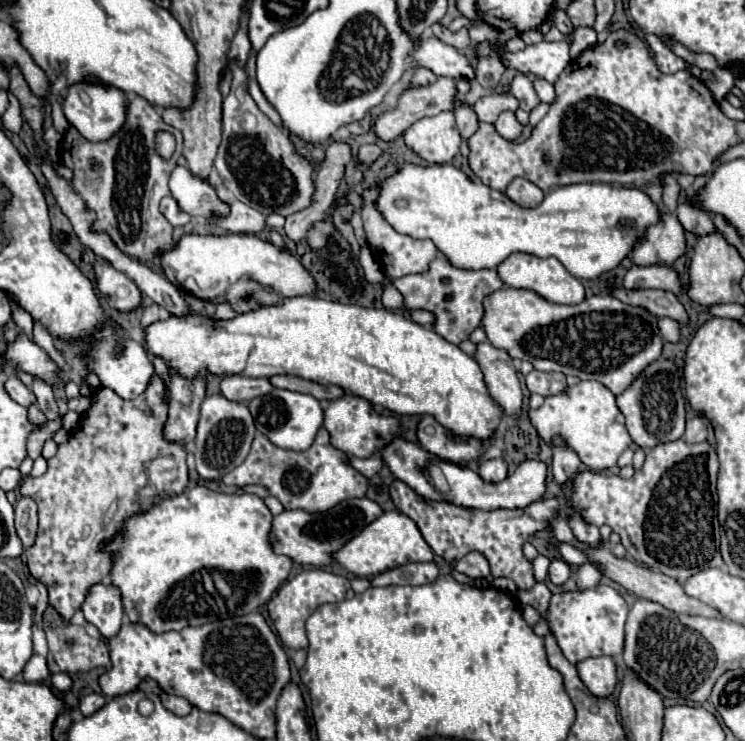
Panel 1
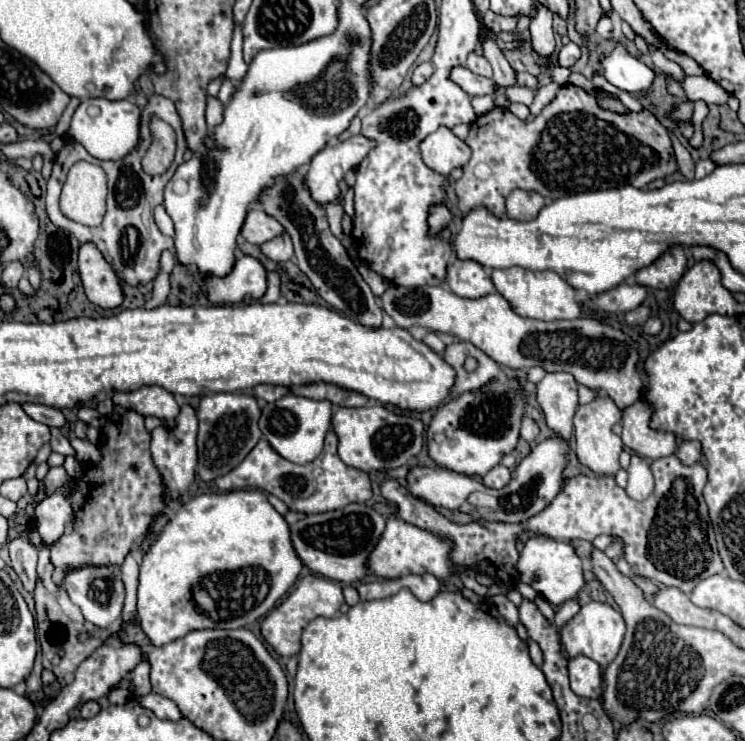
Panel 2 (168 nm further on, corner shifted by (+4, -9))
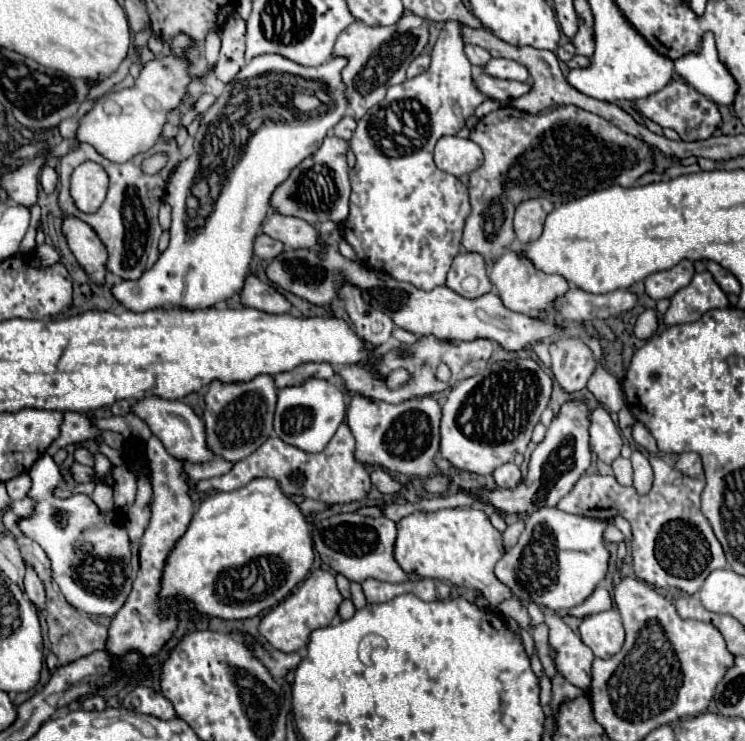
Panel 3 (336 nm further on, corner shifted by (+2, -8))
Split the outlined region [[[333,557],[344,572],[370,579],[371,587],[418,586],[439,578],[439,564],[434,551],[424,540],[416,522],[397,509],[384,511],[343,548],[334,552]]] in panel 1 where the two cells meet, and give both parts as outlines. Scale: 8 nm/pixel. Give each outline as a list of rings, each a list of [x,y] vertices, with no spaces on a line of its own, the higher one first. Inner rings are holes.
[[[399,510],[384,511],[378,519],[368,524],[360,534],[351,538],[333,555],[337,565],[343,567],[344,572],[351,572],[356,577],[371,579],[373,576],[386,572],[397,566],[412,562],[433,562],[436,555],[424,540],[422,532],[414,520]]]
[[[436,561],[407,563],[371,577],[371,587],[428,584],[439,578],[438,568],[439,564]]]

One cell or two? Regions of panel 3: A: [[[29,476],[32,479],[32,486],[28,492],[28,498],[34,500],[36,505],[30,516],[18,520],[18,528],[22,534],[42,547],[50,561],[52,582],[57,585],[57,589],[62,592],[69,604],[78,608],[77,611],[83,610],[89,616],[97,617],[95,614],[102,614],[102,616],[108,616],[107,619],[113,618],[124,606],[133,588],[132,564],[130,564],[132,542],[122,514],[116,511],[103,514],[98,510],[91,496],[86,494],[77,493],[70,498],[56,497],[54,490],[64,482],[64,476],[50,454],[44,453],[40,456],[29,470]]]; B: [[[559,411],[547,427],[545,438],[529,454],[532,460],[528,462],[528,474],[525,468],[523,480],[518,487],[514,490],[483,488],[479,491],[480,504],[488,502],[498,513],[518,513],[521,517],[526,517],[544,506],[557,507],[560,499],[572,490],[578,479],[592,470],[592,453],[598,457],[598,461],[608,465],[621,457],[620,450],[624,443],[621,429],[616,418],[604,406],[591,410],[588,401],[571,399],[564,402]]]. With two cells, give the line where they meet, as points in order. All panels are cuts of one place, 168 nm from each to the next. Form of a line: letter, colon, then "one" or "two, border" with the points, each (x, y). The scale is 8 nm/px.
A: one
B: two, border (593, 410), (590, 415), (588, 428), (591, 453)

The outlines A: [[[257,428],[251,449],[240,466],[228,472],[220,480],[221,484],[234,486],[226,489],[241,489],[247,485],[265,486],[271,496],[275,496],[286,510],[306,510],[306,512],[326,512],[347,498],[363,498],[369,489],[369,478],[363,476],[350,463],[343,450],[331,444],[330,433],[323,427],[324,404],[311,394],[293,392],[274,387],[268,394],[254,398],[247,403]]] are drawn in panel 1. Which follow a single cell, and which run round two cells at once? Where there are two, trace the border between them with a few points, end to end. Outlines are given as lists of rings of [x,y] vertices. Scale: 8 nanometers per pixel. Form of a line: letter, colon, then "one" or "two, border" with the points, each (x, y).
A: two, border (322, 427), (317, 431), (313, 442), (302, 450), (279, 447), (263, 433), (258, 432)

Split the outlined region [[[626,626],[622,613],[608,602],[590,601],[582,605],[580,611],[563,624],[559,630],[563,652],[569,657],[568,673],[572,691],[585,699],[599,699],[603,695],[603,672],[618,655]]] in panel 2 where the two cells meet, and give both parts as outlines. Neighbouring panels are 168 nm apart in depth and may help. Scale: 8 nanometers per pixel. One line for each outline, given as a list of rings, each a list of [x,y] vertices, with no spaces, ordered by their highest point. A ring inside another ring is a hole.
[[[590,601],[582,605],[580,611],[570,621],[563,624],[559,630],[559,636],[563,652],[567,657],[584,655],[596,661],[600,668],[605,669],[618,655],[625,632],[625,621],[618,608],[610,606],[608,602]]]
[[[584,655],[569,658],[569,684],[572,691],[585,699],[599,699],[603,695],[604,669]]]

